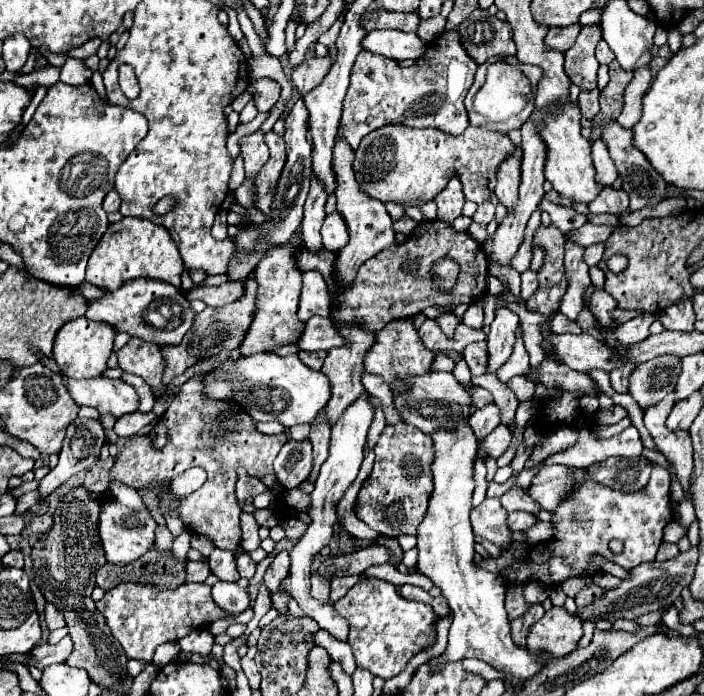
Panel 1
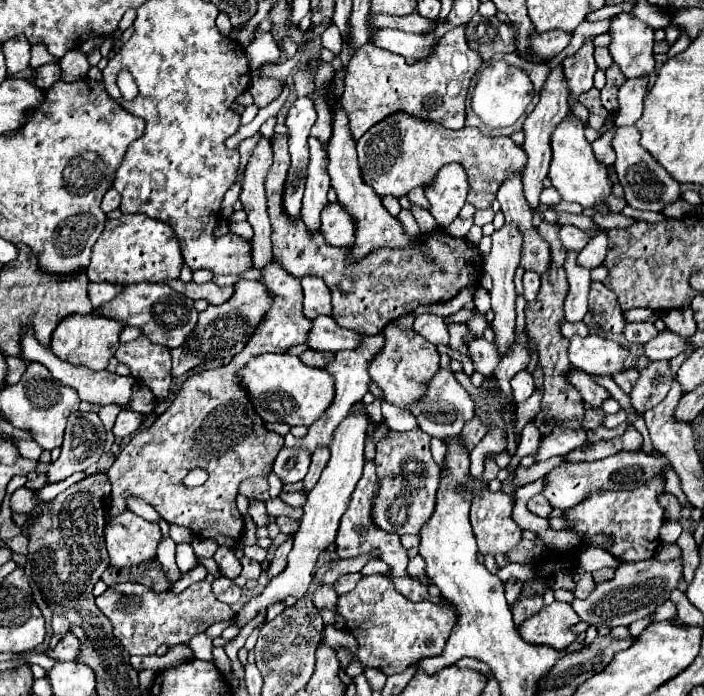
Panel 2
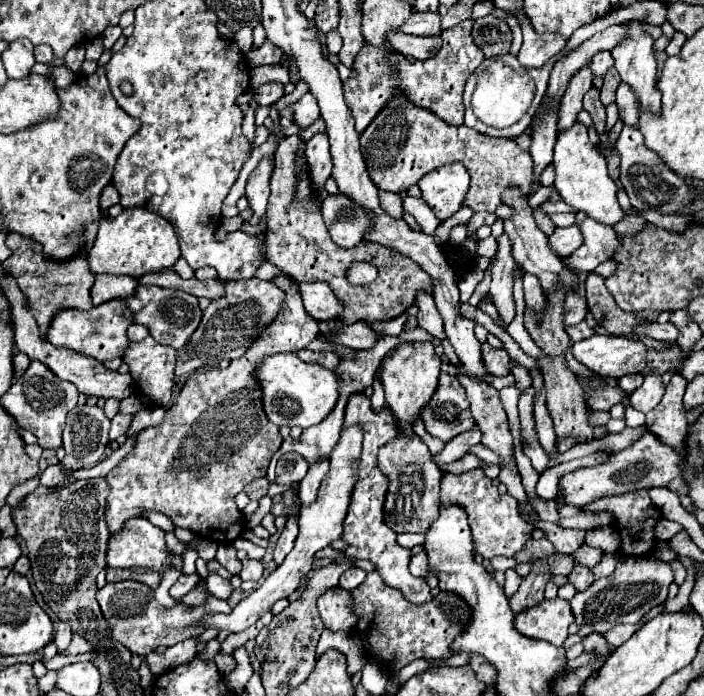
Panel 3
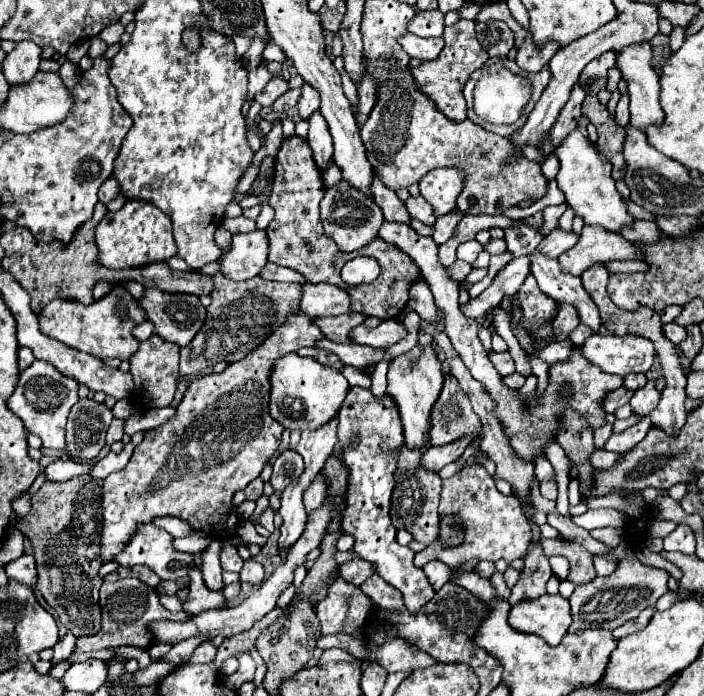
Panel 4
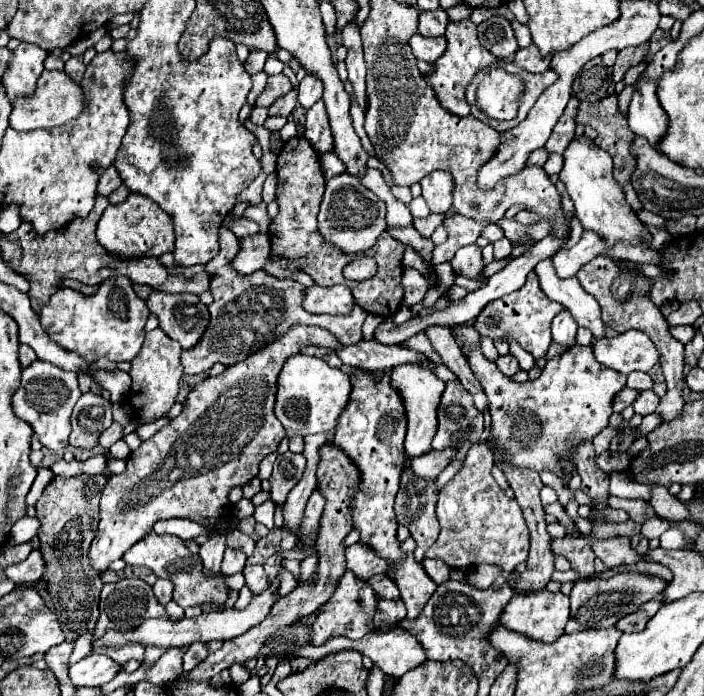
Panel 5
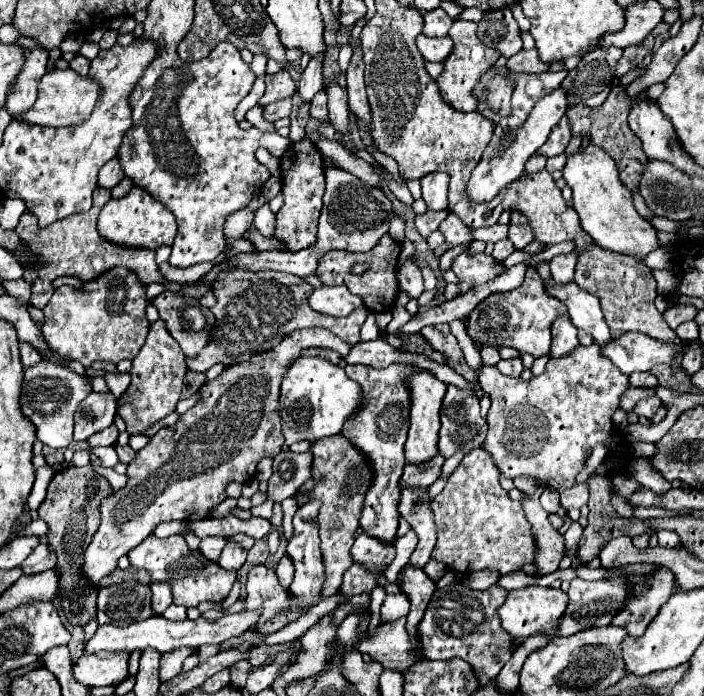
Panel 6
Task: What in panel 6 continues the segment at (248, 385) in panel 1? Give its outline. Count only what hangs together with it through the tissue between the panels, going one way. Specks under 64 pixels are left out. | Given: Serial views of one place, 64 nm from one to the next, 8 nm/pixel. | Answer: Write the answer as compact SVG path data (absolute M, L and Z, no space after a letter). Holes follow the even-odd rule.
M300 356L290 364L280 386L280 420L286 444L298 440L316 442L320 438L338 434L346 418L360 408L360 386L346 376L346 372L318 356Z

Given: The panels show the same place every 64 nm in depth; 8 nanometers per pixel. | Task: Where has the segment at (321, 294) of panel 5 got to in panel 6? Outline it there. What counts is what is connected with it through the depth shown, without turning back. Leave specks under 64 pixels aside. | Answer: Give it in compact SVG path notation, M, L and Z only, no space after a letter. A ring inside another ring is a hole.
M320 286L316 288L310 298L308 306L320 314L328 316L348 316L356 308L364 308L362 298L350 294L346 286Z

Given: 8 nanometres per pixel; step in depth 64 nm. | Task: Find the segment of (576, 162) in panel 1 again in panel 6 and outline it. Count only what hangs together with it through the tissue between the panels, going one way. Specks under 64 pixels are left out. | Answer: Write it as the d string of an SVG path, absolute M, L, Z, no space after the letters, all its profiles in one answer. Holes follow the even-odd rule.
M594 144L580 148L578 154L568 156L562 178L572 188L574 210L580 216L580 226L592 236L598 246L634 258L644 258L648 252L660 248L656 230L636 212L630 190L624 188L624 184L620 182L616 164L604 150Z

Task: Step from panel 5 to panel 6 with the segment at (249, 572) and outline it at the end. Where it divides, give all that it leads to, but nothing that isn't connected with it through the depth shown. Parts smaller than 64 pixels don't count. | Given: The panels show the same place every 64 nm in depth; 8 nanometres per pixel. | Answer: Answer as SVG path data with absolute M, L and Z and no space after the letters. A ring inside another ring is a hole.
M254 566L248 572L246 592L248 592L248 598L246 598L248 610L262 606L262 616L256 626L262 626L264 622L268 622L276 614L290 612L288 592L278 584L276 572L268 570L266 566Z

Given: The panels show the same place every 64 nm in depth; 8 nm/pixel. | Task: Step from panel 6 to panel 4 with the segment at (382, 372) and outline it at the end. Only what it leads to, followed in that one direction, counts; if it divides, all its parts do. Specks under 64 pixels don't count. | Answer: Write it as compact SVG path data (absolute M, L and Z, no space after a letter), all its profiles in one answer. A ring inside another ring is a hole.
M350 388L338 412L338 420L338 442L346 448L344 464L350 472L342 530L354 538L352 552L370 562L384 582L402 592L408 610L418 612L434 596L434 590L426 574L414 566L414 552L408 546L400 546L396 542L396 528L390 520L390 496L394 486L392 470L396 468L396 450L404 440L396 404L388 396L376 400L366 388ZM352 436L360 436L360 444L356 448L350 446Z

